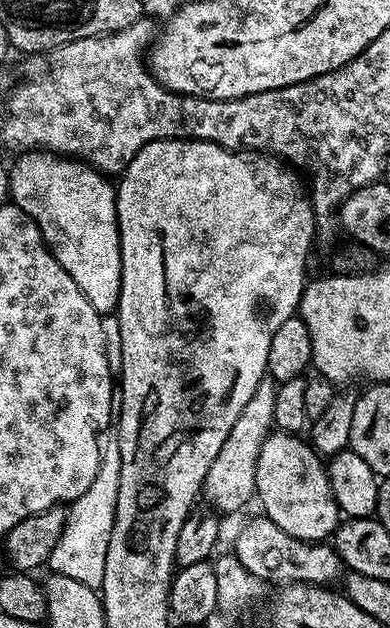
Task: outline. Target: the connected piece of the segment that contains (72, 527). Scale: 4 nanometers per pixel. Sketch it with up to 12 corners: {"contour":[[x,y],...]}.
{"contour":[[105,439],[48,566],[101,587],[119,496],[120,448]]}

